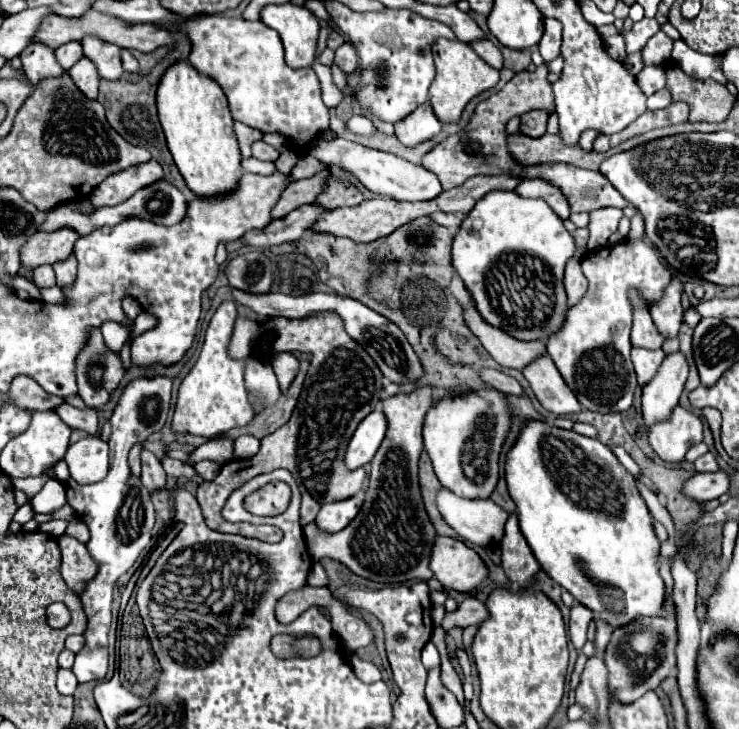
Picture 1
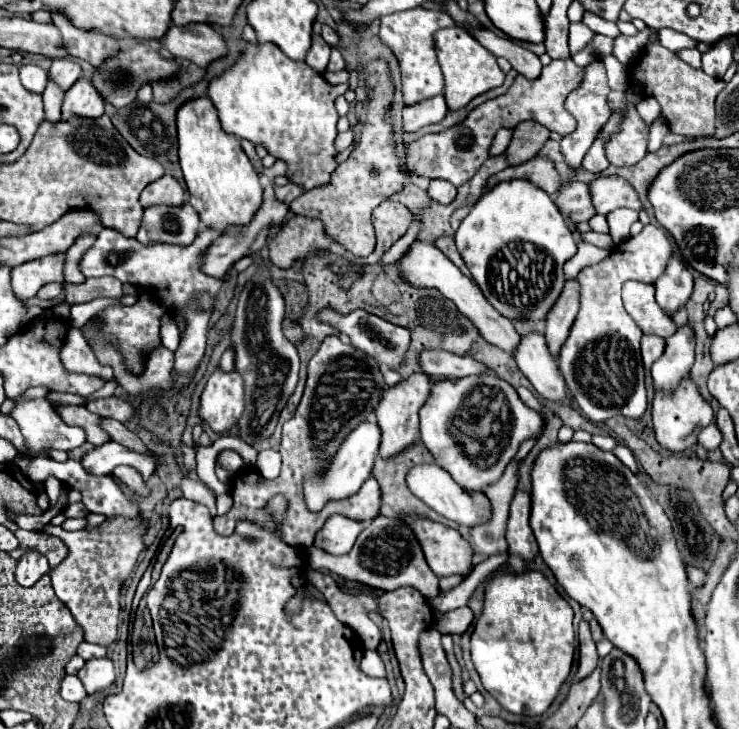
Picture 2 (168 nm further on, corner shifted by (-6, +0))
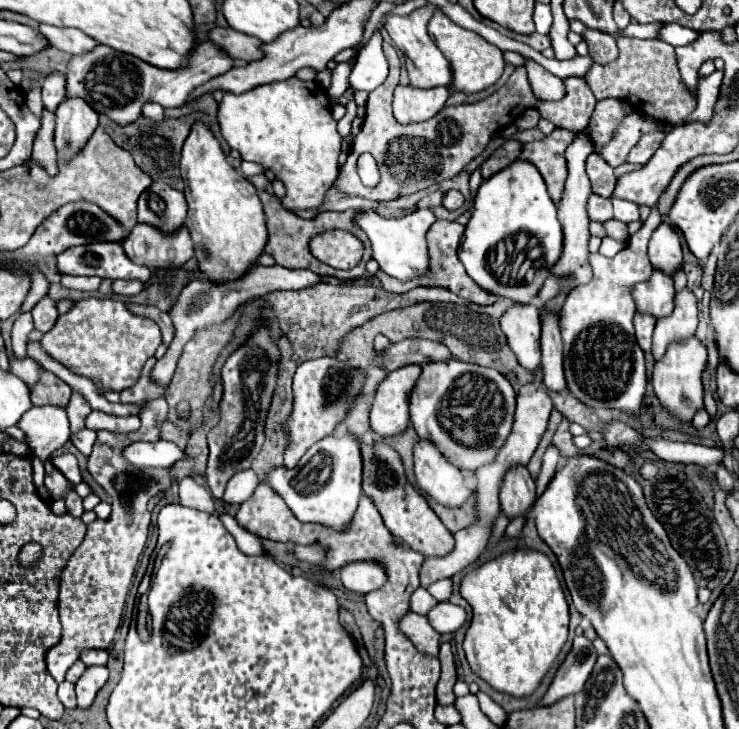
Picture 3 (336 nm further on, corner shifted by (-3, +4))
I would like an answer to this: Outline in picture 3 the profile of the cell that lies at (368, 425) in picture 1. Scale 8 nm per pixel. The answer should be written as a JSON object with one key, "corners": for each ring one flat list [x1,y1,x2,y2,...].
{"corners":[[354,433,330,435,314,443,294,469,270,467,264,481,284,497,292,513,306,523,322,523,332,529,344,529,352,519,362,495,362,453,360,439]]}

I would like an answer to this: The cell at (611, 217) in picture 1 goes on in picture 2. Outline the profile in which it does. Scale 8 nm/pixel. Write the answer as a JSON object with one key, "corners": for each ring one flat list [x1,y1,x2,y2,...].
{"corners":[[615,209,607,215,607,221,609,221,609,229,611,229,611,237,613,237,613,243,619,245,623,239,629,237,629,227,637,221,639,213,633,211,633,209]]}

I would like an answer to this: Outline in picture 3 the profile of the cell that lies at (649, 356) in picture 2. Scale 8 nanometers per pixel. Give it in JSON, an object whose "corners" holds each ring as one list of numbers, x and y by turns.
{"corners":[[640,313,634,315,636,339,638,339,638,345,642,347,642,351,650,351,650,347,652,347,654,325,656,325,656,319,652,319,650,315,640,315]]}

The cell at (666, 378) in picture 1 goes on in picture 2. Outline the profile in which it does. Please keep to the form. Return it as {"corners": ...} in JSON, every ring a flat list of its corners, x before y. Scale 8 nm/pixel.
{"corners":[[691,325,677,327,675,335,665,339,665,351,651,367,655,389,673,391,677,383,689,375,693,367,693,349,695,349,695,331]]}

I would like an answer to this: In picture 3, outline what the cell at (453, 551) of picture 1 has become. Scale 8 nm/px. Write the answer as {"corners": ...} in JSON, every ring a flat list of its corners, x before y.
{"corners":[[374,443,372,447,362,445,362,459,364,459,362,489,368,497,374,499,388,531,396,539,404,541,410,549,422,553,424,557,448,555,454,549,454,535,444,527,444,523,428,507,426,499,406,481,404,467,396,451,384,443]]}

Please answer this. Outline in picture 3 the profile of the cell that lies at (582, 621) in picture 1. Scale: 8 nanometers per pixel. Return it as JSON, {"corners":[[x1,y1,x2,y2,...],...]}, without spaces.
{"corners":[[584,635,576,637,572,651,568,653,566,661,560,665,548,693,540,701,540,705,552,705,552,703,560,701,562,697,578,693,584,687,588,675,592,673,596,657,598,657,598,653,596,653,592,641,586,639]]}

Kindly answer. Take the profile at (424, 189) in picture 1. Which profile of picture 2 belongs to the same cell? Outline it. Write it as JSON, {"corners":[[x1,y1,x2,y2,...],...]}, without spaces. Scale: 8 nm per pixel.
{"corners":[[433,179,429,185,429,197,441,205,449,205,457,197,457,189,455,189,455,185,451,185,447,181]]}

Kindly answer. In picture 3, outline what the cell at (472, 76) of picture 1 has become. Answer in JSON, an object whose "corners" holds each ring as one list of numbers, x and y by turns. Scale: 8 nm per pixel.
{"corners":[[440,9,434,13,434,17,428,23,428,35,436,41,438,49,444,53,444,57,448,59,448,63,452,67,450,87,454,91,460,91,460,93,466,93,466,95,478,93,478,91,484,91,484,89,492,87,500,79,500,75,504,71,502,51,496,45,482,39,480,35,476,35,474,31,462,29,460,25,450,21]]}

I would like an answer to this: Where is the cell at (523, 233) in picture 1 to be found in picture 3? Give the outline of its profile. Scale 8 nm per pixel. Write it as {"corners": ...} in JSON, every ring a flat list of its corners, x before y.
{"corners":[[514,161,510,167,498,171,478,187,472,217,466,223,458,257,464,263,468,275,484,291,496,297,506,297,514,303,532,303,538,297,538,291,546,281,546,277,552,273,552,267,558,263,562,247,564,247,564,235,556,219,556,205,546,191,542,175,530,163]]}

